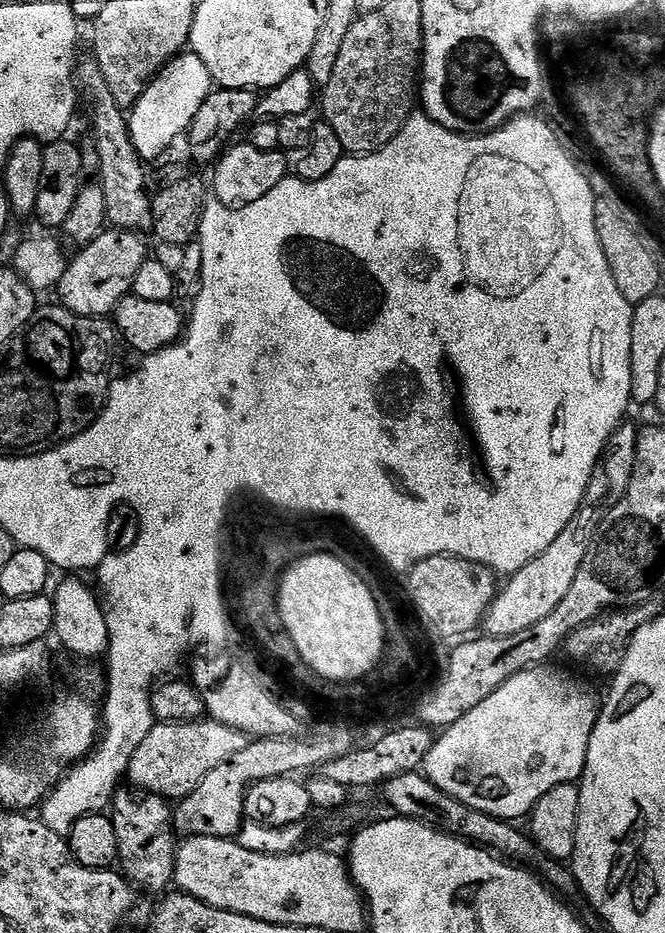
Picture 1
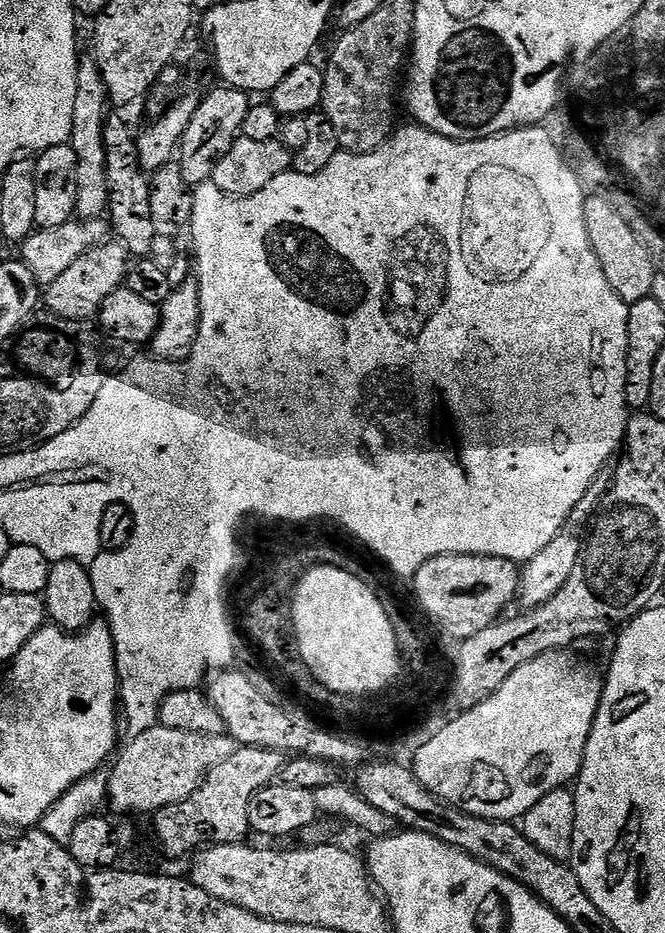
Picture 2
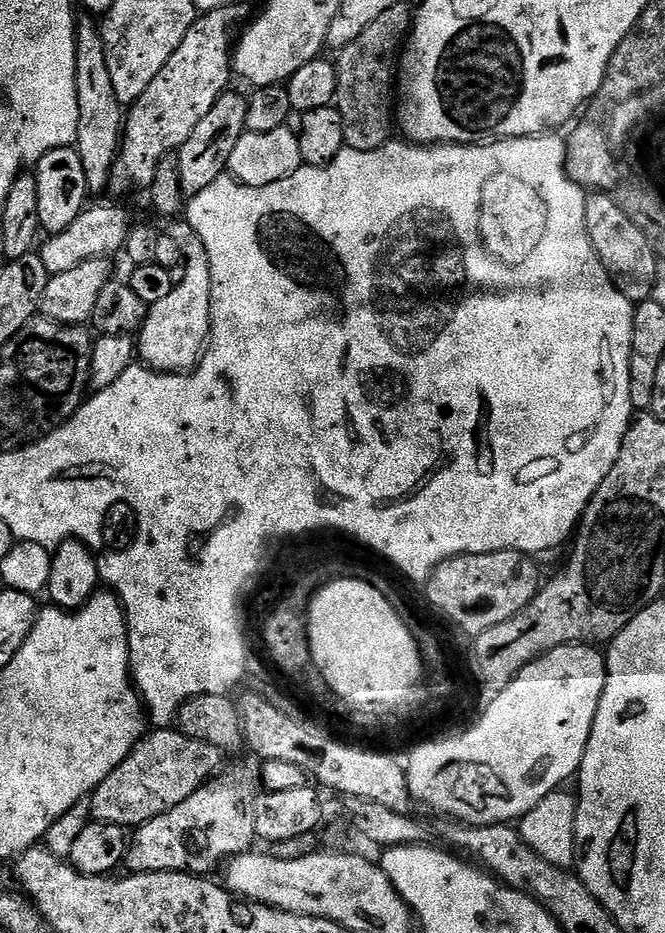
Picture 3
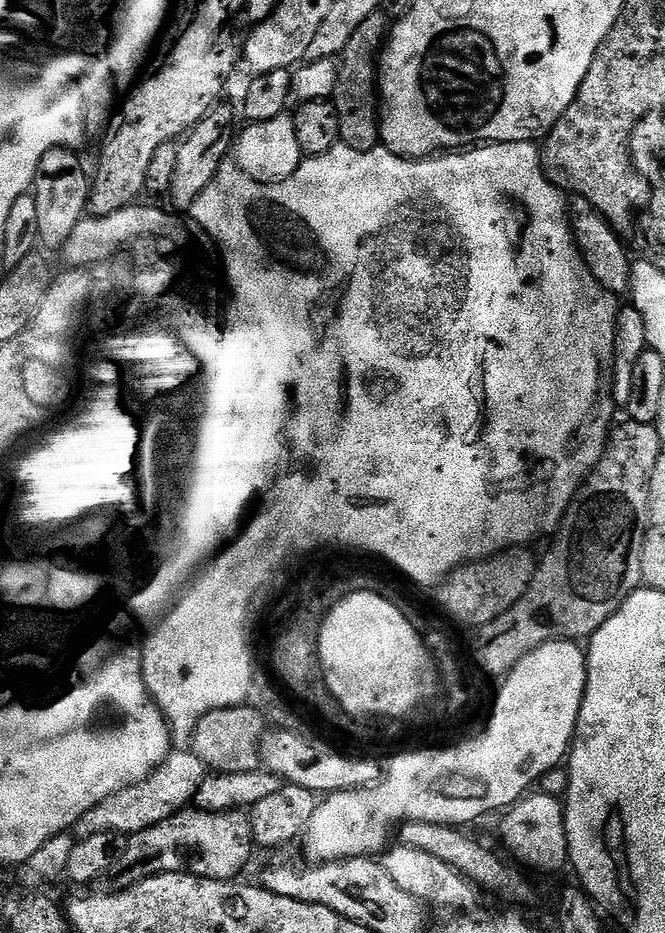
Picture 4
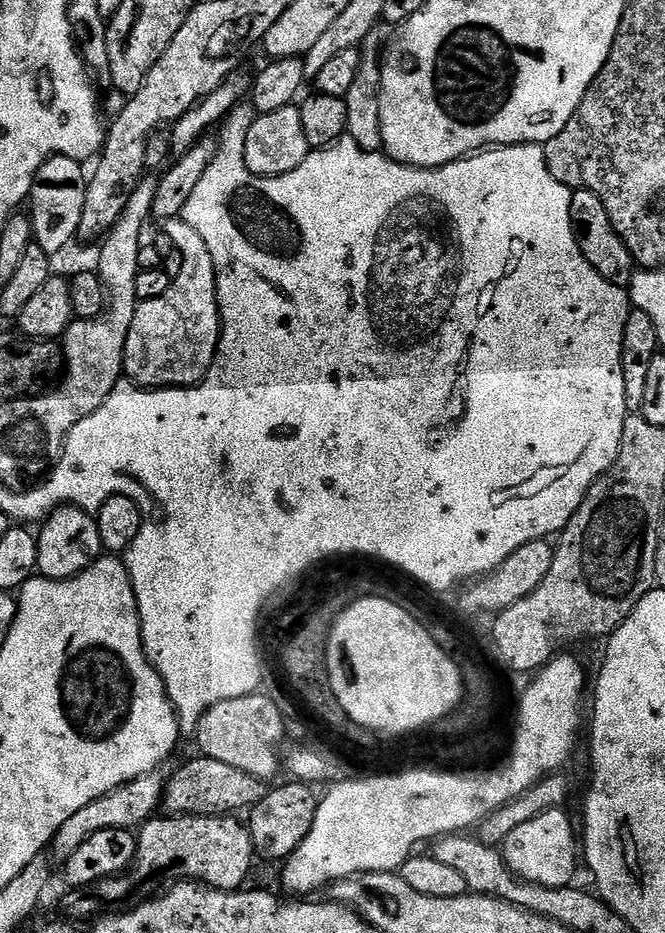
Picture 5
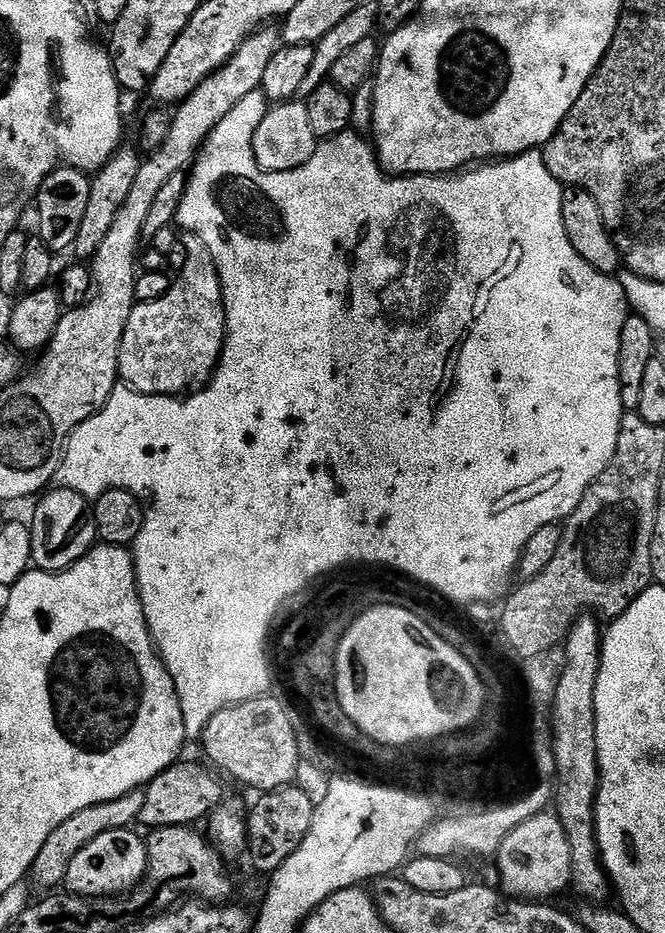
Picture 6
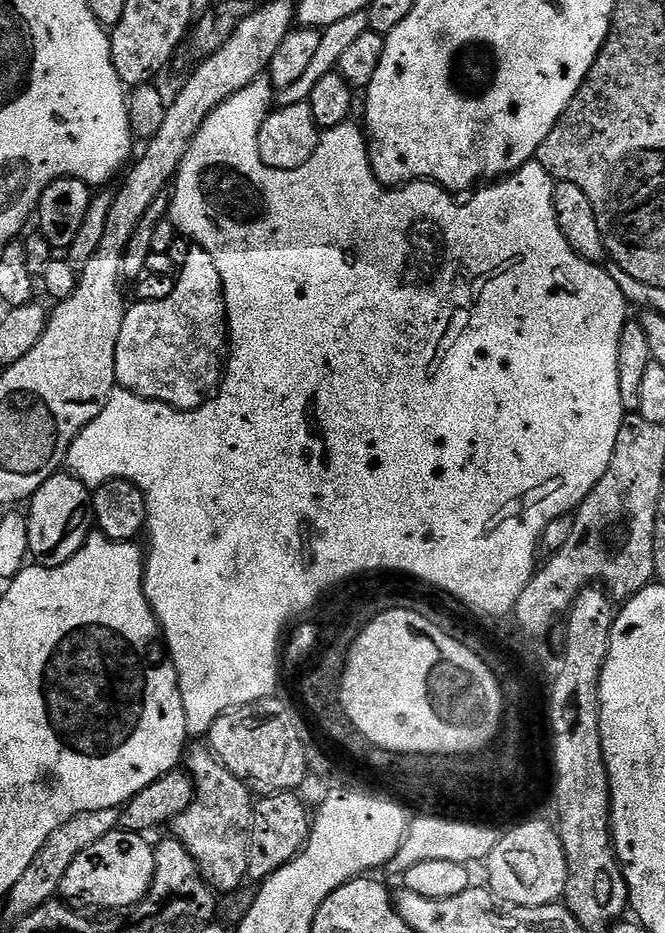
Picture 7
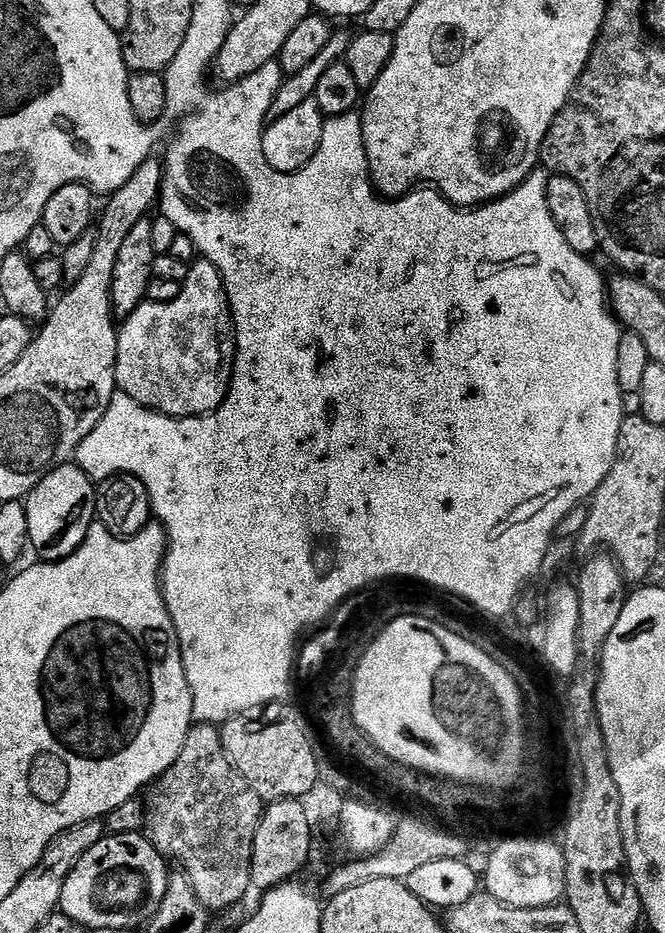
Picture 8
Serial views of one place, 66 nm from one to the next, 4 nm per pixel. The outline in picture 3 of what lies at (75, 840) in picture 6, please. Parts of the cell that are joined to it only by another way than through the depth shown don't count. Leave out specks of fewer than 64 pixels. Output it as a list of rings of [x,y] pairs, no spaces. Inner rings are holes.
[[[156,730],[153,733],[153,736],[145,735],[130,755],[96,787],[90,797],[93,821],[135,830],[150,822],[150,818],[174,810],[178,802],[186,802],[190,794],[209,783],[211,772],[222,759],[219,748],[190,738],[179,730]]]

